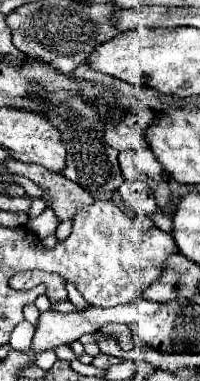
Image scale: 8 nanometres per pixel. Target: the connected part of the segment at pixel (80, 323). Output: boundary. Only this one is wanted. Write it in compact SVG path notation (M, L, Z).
M140 297L140 303L126 303L126 305L118 305L118 307L110 307L110 309L96 309L96 307L88 307L82 313L58 313L58 311L44 311L40 313L38 329L34 335L34 343L32 349L34 351L46 351L46 349L54 349L58 345L70 345L72 341L80 339L86 333L94 333L100 331L100 327L108 325L108 323L122 323L122 325L130 325L132 321L138 321L142 315L150 315L154 311L158 311L160 303L156 301L148 301L146 297Z

